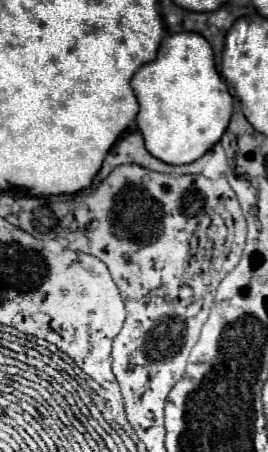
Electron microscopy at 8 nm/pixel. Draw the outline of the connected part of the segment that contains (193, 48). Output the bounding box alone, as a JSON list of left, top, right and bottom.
[131,33,234,165]

